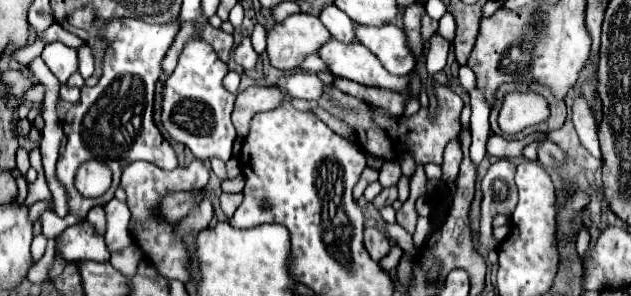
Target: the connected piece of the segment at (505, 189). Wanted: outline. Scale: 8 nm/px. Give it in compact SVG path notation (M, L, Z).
M497 160L487 170L481 182L481 190L483 190L481 244L487 250L493 250L497 246L491 232L491 220L497 214L505 214L509 218L517 206L517 186L513 182L513 176L515 176L515 166L509 160Z

